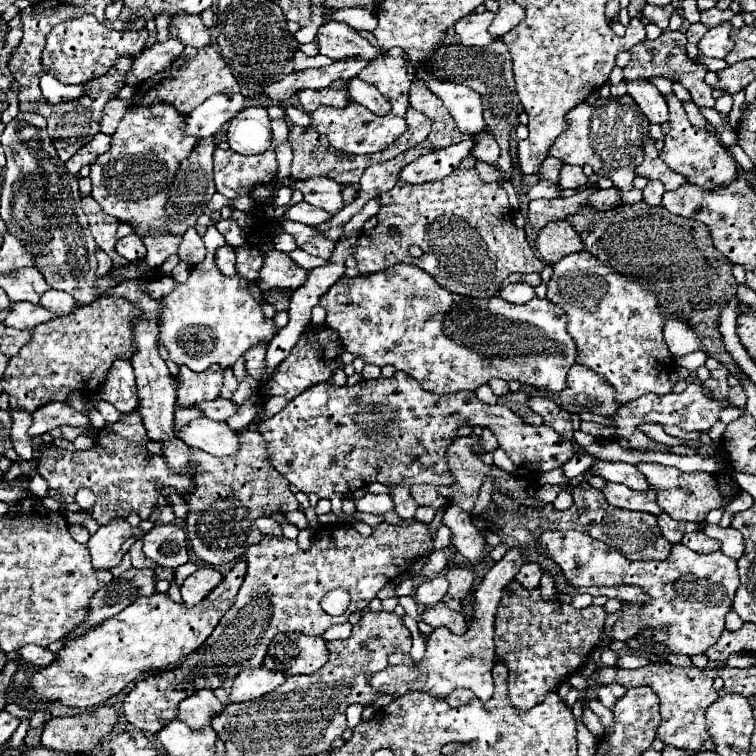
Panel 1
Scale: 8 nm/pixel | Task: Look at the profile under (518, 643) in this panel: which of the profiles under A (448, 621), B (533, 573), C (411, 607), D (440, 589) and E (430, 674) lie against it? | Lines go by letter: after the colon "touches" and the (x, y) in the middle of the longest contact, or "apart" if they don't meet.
A: apart
B: touches (524, 586)
C: apart
D: apart
E: touches (493, 620)

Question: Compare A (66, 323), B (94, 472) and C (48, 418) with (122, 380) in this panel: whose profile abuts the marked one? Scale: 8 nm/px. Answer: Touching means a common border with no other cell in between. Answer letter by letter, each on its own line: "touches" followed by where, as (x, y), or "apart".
A: touches (110, 368)
B: touches (130, 414)
C: apart

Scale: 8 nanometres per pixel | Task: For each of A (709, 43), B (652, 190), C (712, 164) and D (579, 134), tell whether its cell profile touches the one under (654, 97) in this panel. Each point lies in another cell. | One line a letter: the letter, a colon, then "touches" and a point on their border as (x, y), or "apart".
A: apart
B: apart
C: touches (663, 96)
D: touches (639, 107)

